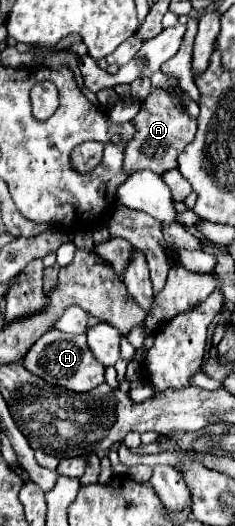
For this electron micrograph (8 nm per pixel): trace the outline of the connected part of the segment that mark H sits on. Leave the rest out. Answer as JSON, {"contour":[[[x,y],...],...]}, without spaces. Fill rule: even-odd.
{"contour":[[[51,329],[47,335],[43,335],[25,355],[23,365],[37,377],[45,379],[51,385],[59,385],[63,389],[71,389],[77,393],[85,393],[91,391],[95,387],[99,387],[105,379],[105,367],[101,363],[97,363],[97,359],[91,355],[89,347],[87,347],[87,337],[85,335],[67,335],[61,333],[57,329]]]}

